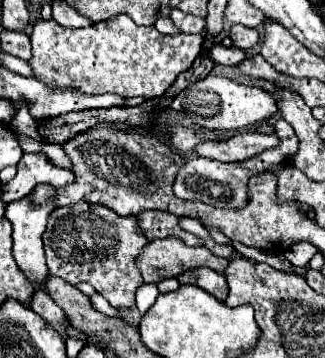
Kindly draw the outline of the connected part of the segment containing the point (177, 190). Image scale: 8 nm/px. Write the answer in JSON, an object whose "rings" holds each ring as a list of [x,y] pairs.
{"rings":[[[278,120],[274,124],[274,130],[276,130],[276,136],[280,138],[280,144],[272,150],[266,150],[246,162],[236,162],[236,164],[224,164],[224,162],[218,162],[218,160],[208,160],[208,158],[194,158],[194,160],[188,160],[178,176],[176,176],[176,182],[174,182],[174,194],[182,200],[198,200],[198,202],[204,202],[204,204],[212,204],[212,206],[218,206],[218,208],[242,208],[246,206],[248,202],[248,194],[246,194],[246,186],[248,186],[248,180],[254,176],[254,174],[264,174],[268,172],[270,168],[290,160],[296,150],[298,150],[298,136],[294,132],[294,128],[286,122],[286,120]]]}

